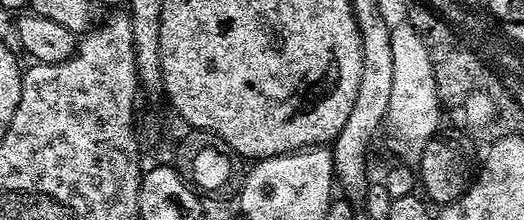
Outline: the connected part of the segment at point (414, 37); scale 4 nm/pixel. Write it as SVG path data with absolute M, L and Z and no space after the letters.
M402 22L391 29L391 51L394 55L394 88L391 90L390 104L386 126L389 127L393 138L397 141L397 148L402 152L403 161L407 165L417 165L423 154L424 146L437 135L437 128L442 122L442 107L437 94L437 84L434 83L433 66L430 64L429 53L417 32L407 22Z

